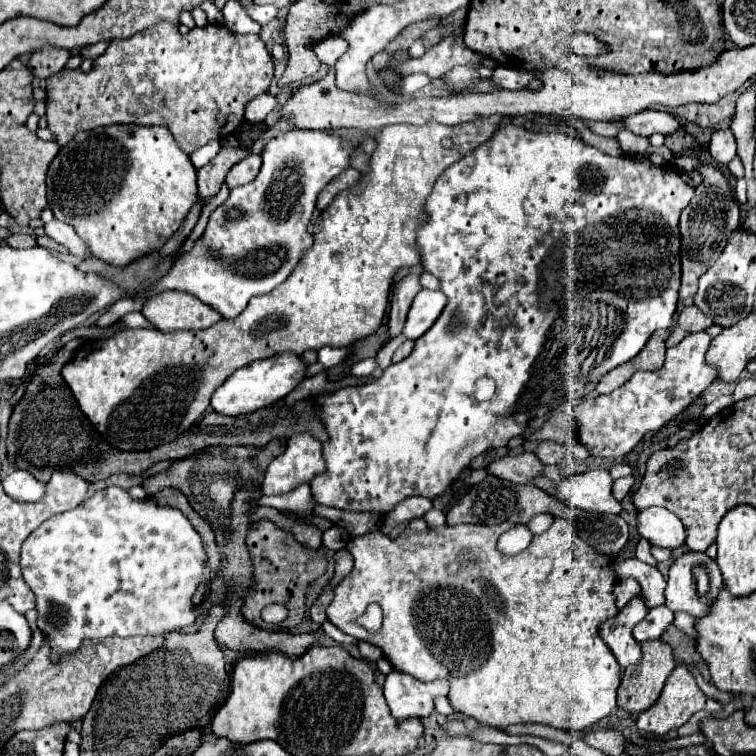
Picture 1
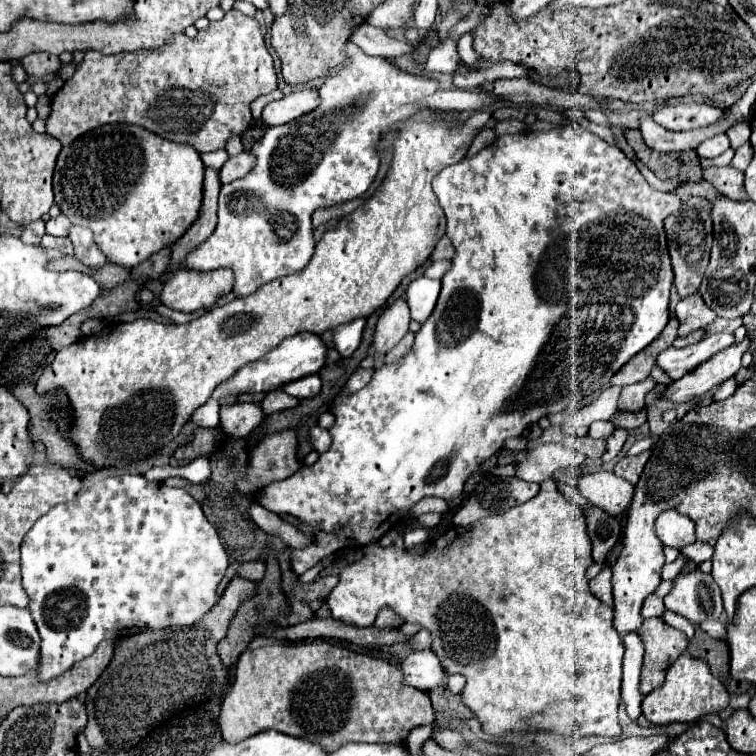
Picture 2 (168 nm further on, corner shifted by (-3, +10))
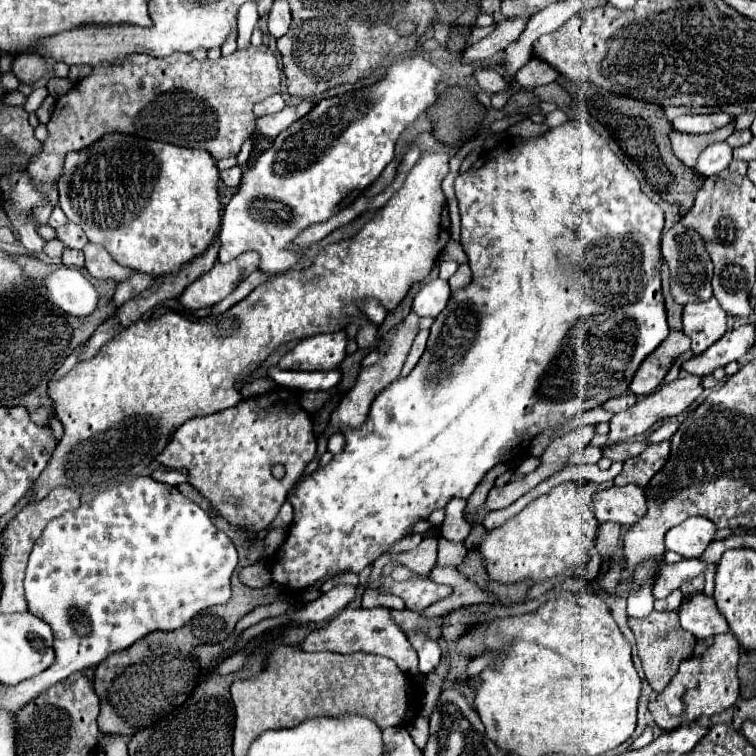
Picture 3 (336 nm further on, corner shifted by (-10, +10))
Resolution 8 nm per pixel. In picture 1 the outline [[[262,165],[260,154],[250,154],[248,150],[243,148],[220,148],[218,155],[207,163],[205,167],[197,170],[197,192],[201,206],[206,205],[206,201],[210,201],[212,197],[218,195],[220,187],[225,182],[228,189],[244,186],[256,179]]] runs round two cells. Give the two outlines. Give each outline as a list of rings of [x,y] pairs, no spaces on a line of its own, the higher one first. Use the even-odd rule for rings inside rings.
[[[221,147],[218,155],[210,163],[197,170],[197,192],[201,206],[218,195],[220,187],[225,182],[226,174],[235,163],[247,157],[248,154],[250,153],[246,148]]]
[[[248,154],[247,157],[235,163],[230,172],[226,174],[225,183],[228,185],[228,189],[232,190],[251,183],[260,172],[261,165],[260,154]]]

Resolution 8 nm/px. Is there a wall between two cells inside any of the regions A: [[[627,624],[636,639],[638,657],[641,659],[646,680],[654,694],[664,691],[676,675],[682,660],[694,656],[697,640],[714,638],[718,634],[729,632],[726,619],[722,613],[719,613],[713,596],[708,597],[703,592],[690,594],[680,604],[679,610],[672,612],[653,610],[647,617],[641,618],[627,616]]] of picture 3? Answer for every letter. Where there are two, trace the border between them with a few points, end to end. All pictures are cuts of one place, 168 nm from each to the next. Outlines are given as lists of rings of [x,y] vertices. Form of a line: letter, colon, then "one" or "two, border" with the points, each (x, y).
A: two, border (679, 610), (679, 624), (696, 640)

